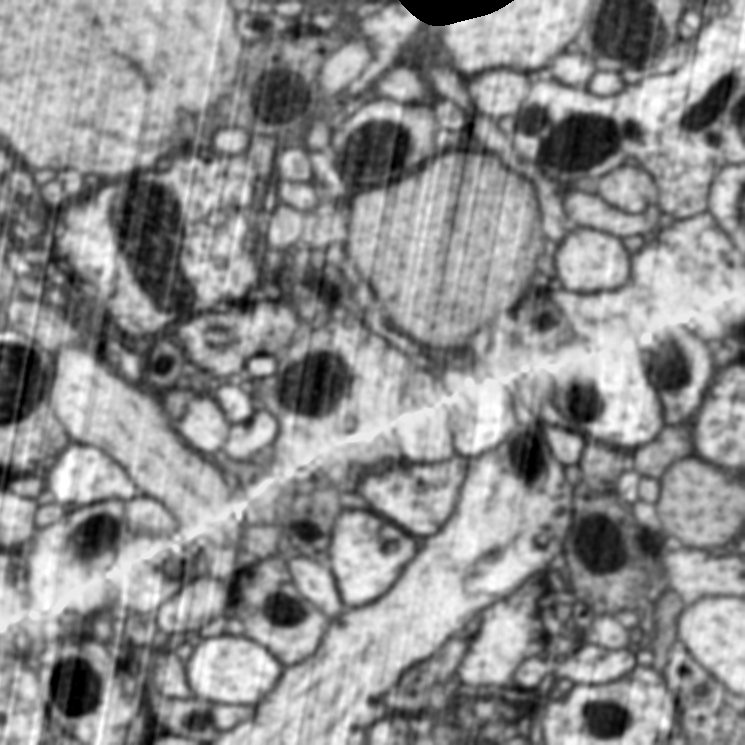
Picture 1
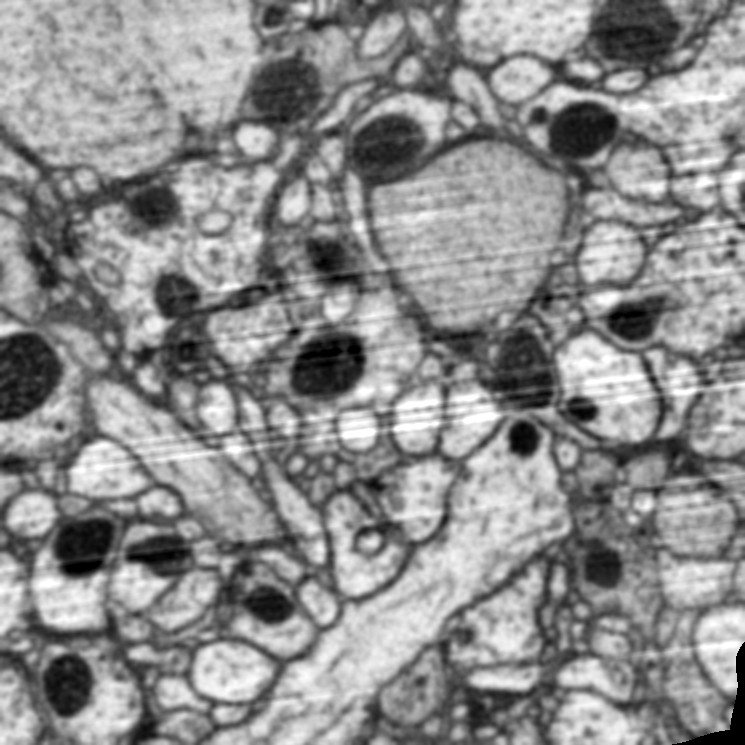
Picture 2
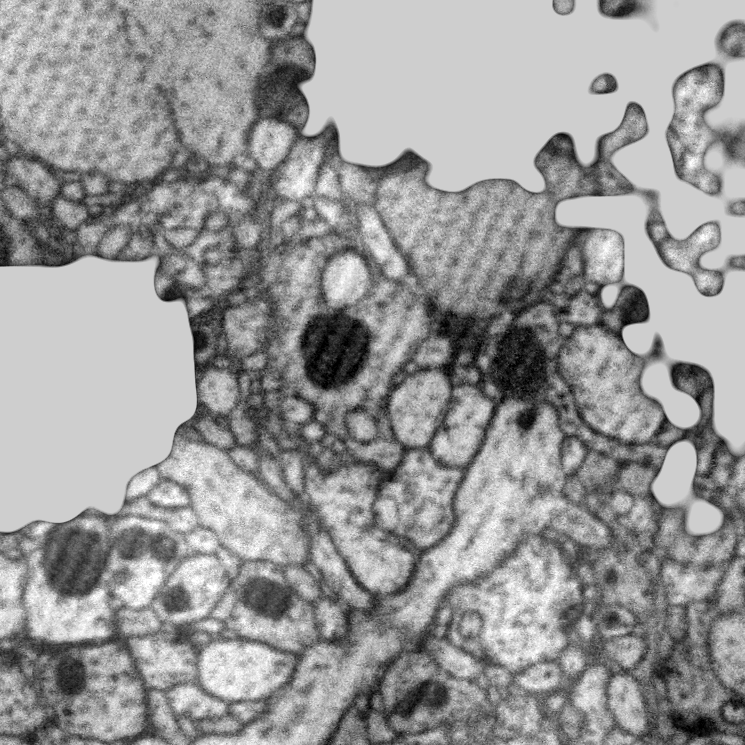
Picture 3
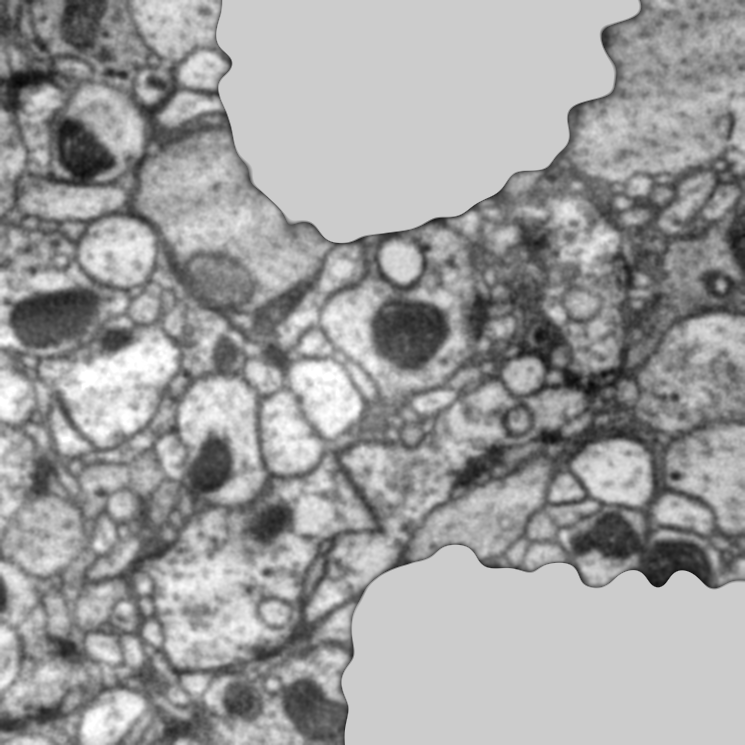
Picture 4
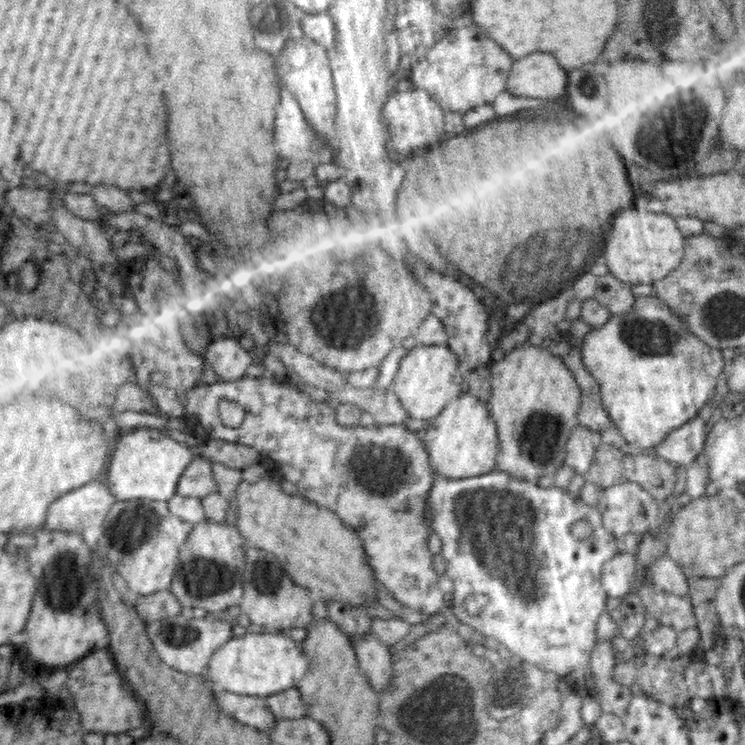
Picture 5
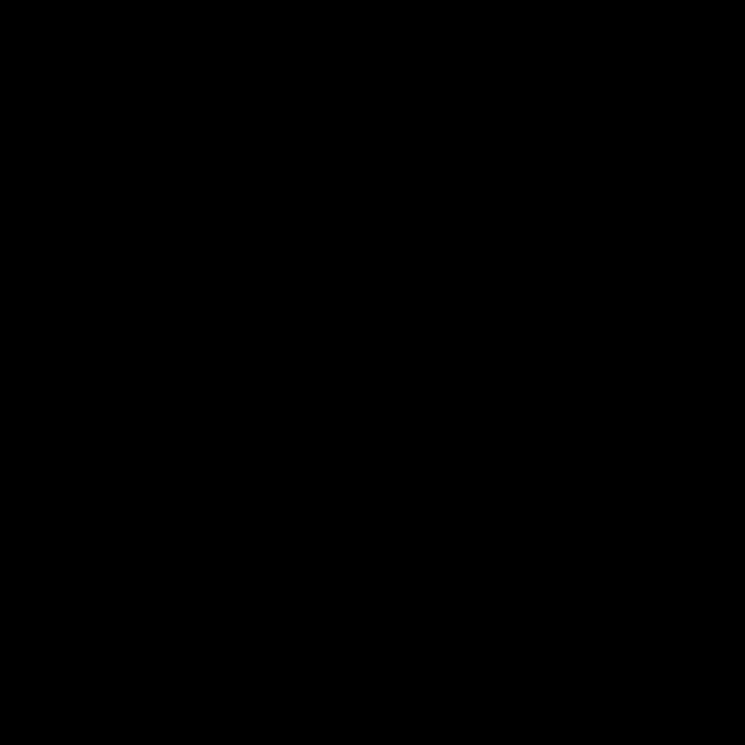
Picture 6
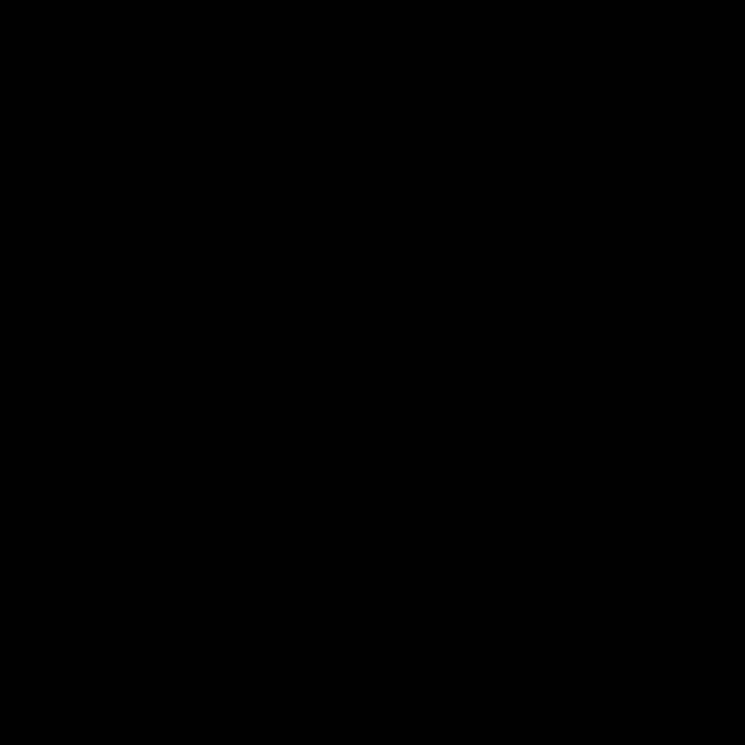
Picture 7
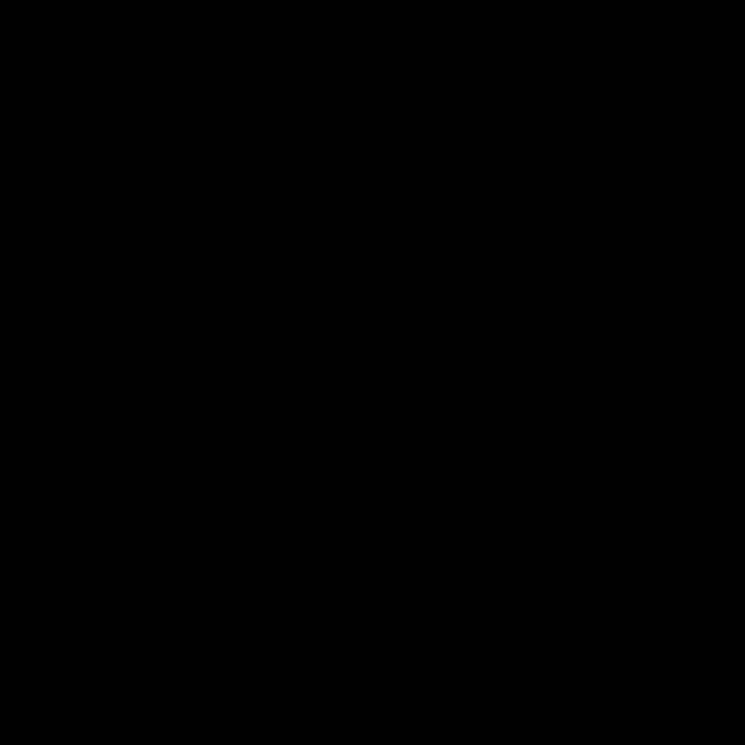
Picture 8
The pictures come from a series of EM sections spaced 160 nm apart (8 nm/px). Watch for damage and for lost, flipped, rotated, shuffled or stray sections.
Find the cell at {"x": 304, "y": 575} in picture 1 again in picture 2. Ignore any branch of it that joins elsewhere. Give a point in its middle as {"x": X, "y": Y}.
{"x": 322, "y": 605}

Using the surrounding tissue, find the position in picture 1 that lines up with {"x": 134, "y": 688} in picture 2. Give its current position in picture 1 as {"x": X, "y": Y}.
{"x": 143, "y": 684}

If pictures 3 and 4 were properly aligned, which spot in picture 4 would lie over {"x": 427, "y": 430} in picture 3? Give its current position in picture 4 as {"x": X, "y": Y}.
{"x": 317, "y": 430}

